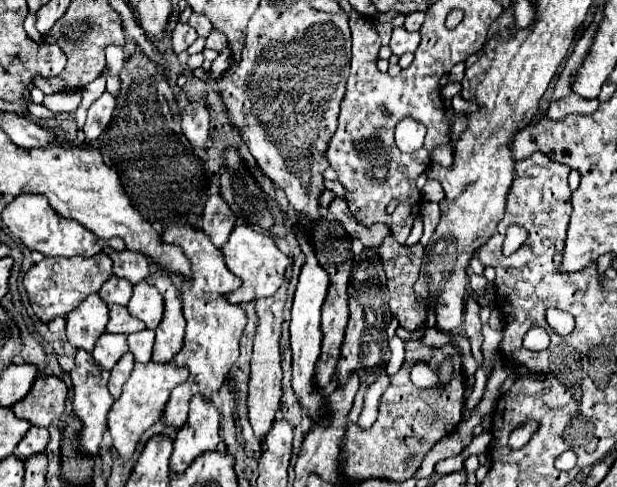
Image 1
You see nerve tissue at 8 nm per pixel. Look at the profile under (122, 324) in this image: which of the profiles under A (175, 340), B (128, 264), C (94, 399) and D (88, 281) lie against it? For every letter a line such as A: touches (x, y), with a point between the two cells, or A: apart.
A: apart
B: apart
C: apart
D: apart

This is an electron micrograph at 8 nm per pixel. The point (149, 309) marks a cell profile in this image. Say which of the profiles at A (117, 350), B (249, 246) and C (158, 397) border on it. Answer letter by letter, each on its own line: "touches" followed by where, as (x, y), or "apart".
A: apart
B: apart
C: apart

